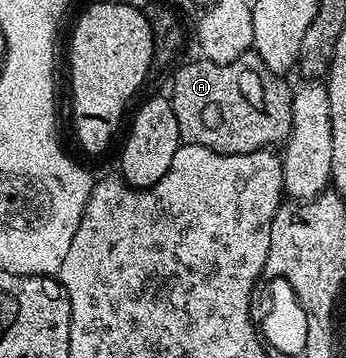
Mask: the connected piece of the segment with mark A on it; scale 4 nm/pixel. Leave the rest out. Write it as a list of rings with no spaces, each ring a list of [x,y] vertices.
[[[255,53],[240,55],[235,61],[226,63],[212,63],[209,59],[197,57],[194,63],[179,67],[172,72],[171,102],[185,143],[194,143],[217,155],[242,155],[272,148],[272,143],[284,144],[288,139],[291,129],[289,112],[269,108],[265,100],[266,76],[261,58]]]

